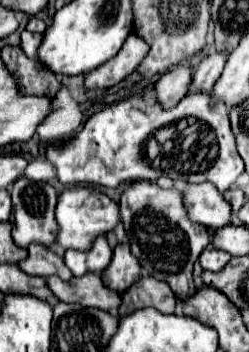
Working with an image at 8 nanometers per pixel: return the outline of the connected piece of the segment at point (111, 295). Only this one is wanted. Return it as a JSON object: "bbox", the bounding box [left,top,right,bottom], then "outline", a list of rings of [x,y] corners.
{"bbox":[48,273,120,315],"outline":[[[86,273],[82,277],[72,277],[70,281],[62,281],[60,277],[48,277],[48,287],[64,303],[80,303],[80,305],[86,305],[86,307],[96,307],[96,309],[108,311],[112,315],[116,315],[116,311],[120,307],[120,293],[116,293],[112,289],[106,289],[100,275],[96,275],[96,273]]]}

